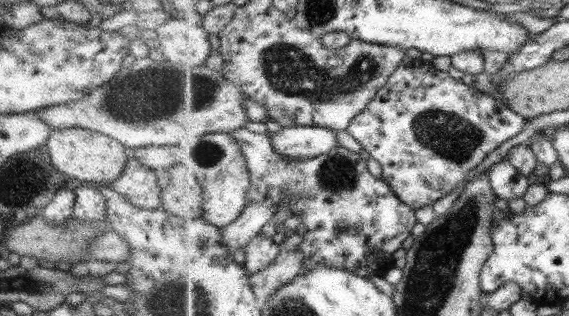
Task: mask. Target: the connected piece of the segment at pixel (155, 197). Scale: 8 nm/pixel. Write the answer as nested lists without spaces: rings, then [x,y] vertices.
[[[129,158],[125,170],[111,185],[129,203],[141,209],[162,207],[161,189],[155,170],[141,165],[137,158]]]

